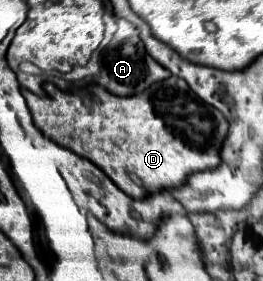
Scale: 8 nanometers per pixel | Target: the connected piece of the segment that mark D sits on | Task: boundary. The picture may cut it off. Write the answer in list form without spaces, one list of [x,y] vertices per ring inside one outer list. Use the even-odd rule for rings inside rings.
[[[179,77],[155,83],[147,93],[135,97],[117,97],[99,85],[73,93],[65,93],[51,83],[45,83],[43,89],[47,97],[23,89],[33,121],[43,135],[95,163],[133,199],[183,187],[191,173],[221,165],[219,149],[229,123],[221,111],[203,103]]]

